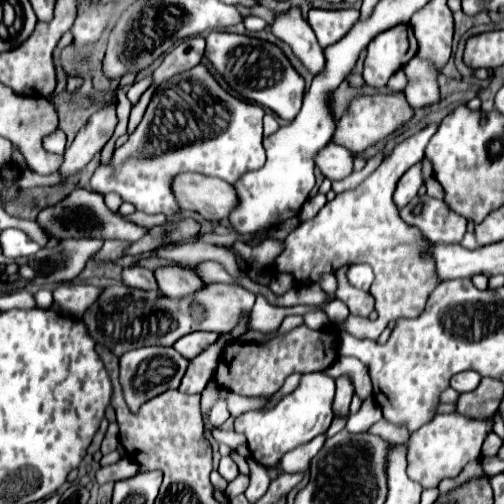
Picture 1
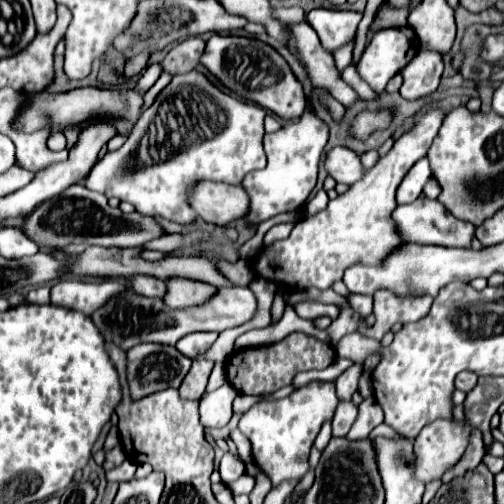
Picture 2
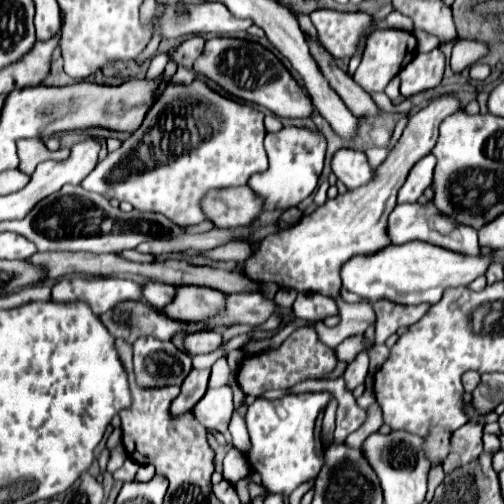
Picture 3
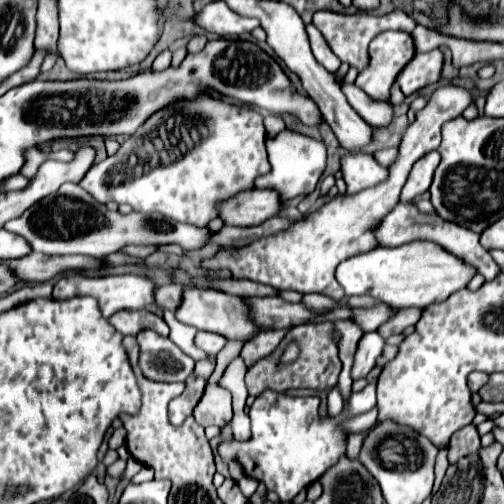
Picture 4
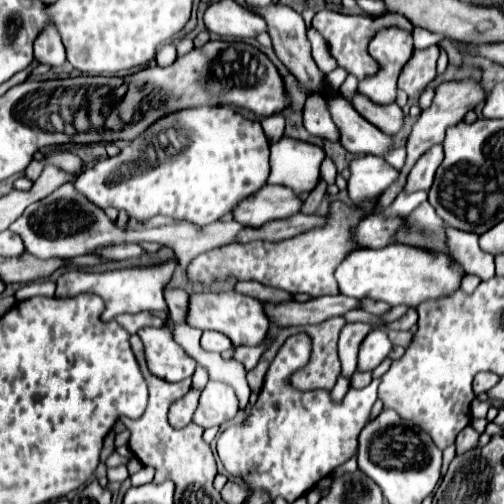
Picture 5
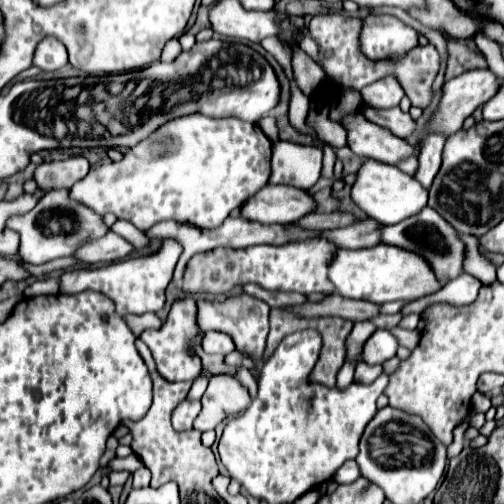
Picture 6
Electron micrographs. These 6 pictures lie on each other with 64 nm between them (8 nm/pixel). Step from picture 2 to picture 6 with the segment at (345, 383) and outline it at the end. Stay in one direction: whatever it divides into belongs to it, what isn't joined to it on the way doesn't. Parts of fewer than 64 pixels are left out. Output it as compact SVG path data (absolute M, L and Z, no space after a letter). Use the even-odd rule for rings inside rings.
M377 329L366 340L366 344L362 348L362 360L366 364L382 364L384 360L392 358L396 354L396 348L398 348L398 344L392 338L392 334L388 334L388 330L385 329ZM366 344L368 344L368 352L366 352Z

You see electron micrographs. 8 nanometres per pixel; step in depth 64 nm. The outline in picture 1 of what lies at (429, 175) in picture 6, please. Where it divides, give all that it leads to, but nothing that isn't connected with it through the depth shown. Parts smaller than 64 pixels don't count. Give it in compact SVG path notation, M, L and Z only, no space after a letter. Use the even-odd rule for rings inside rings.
M416 164L398 180L398 186L396 186L396 192L394 192L396 206L402 208L404 204L408 204L418 194L418 188L422 184L424 184L424 180L422 180L422 174L420 174L420 164Z

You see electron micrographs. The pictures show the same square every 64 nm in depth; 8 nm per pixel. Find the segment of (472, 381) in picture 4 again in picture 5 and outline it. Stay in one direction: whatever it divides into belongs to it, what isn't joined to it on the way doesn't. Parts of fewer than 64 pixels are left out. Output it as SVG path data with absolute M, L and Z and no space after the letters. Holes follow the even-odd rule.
M478 372L474 376L474 382L472 382L474 394L482 394L482 392L490 390L496 382L498 382L498 376L496 374L492 374L492 372Z

